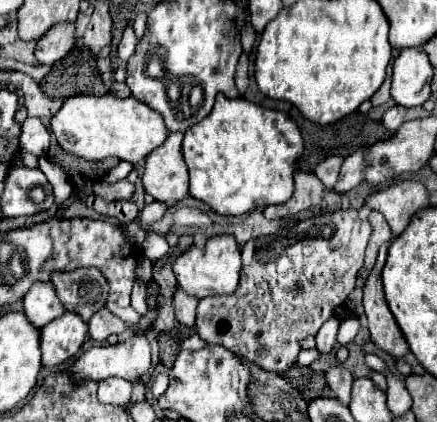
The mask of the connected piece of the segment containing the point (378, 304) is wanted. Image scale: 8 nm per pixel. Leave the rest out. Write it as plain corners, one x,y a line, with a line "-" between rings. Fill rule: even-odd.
384,244
380,248
376,266
366,280
364,308
366,308
366,316
368,316
368,326
370,326
370,340
376,344
376,348
388,352
394,358
402,358
410,352
410,348
386,304
384,290
382,290
382,278
380,278
382,266
386,260
386,250
388,250
388,244

